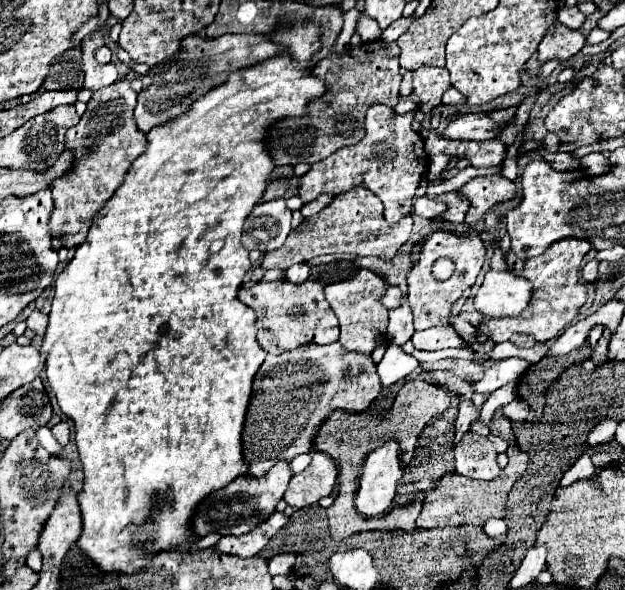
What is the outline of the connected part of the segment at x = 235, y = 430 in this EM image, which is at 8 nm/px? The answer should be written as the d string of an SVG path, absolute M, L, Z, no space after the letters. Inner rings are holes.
M283 22L281 26L277 26L277 30L267 34L267 38L281 46L281 54L233 72L227 82L211 88L201 100L193 102L187 112L171 118L169 124L155 126L155 130L147 134L145 152L129 166L121 188L107 200L103 210L95 214L87 240L77 248L67 268L55 278L55 298L41 354L45 354L47 358L47 380L57 396L63 414L67 414L75 422L75 442L85 472L83 492L77 496L85 528L81 538L77 540L77 546L105 572L139 572L161 550L195 538L189 526L189 518L193 516L193 508L197 506L197 502L201 502L209 492L227 486L237 476L243 476L249 468L241 456L241 430L245 422L245 410L249 406L253 376L267 354L255 340L255 312L237 298L243 276L251 268L249 252L241 244L243 222L261 202L269 176L275 168L275 162L273 158L269 158L265 146L269 128L283 118L307 114L307 104L325 94L325 82L321 78L315 78L311 72L315 66L313 54L323 46L321 26L317 22Z

